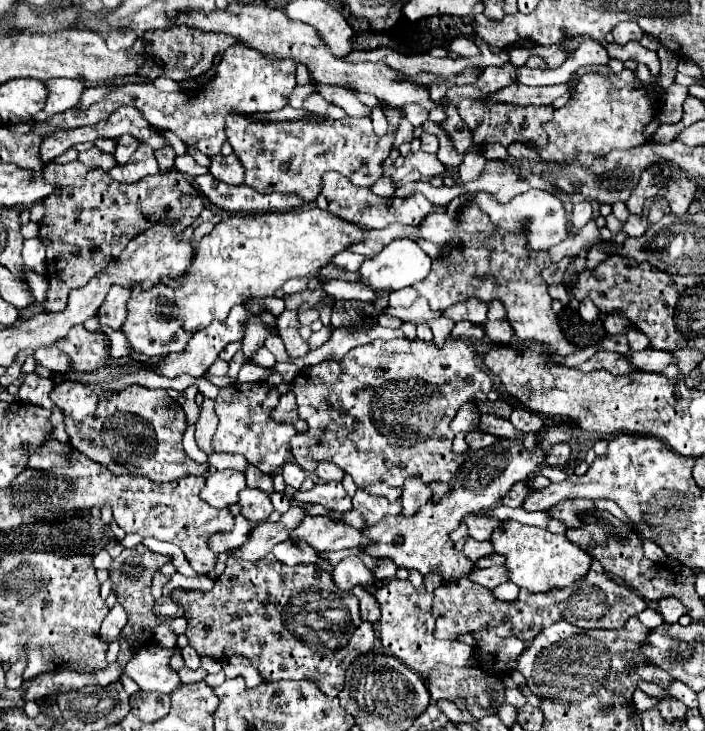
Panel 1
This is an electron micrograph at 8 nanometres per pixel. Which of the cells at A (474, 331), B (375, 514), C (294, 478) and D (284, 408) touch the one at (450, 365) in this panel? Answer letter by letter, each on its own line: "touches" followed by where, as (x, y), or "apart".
A: touches (459, 338)
B: touches (378, 495)
C: touches (301, 467)
D: touches (296, 403)

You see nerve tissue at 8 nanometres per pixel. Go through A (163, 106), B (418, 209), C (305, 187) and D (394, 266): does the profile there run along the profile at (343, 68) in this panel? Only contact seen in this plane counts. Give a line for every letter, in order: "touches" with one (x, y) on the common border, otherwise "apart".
A: touches (267, 57)
B: apart
C: touches (394, 104)
D: apart

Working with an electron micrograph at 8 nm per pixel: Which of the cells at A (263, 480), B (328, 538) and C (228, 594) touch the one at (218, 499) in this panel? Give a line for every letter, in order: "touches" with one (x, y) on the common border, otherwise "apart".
A: touches (245, 479)
B: apart
C: apart

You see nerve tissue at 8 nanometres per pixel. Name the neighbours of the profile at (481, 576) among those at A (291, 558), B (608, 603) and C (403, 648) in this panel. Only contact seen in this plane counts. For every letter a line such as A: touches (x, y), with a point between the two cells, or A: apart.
A: apart
B: touches (480, 584)
C: apart

